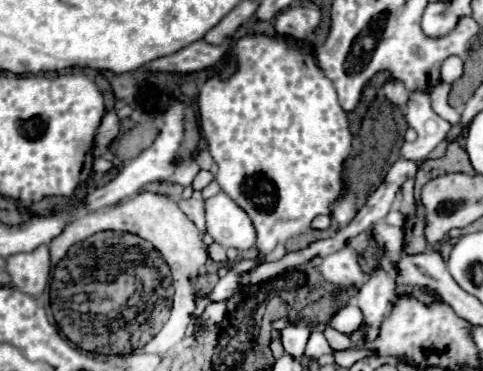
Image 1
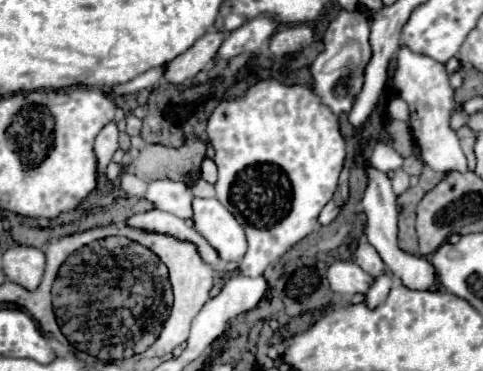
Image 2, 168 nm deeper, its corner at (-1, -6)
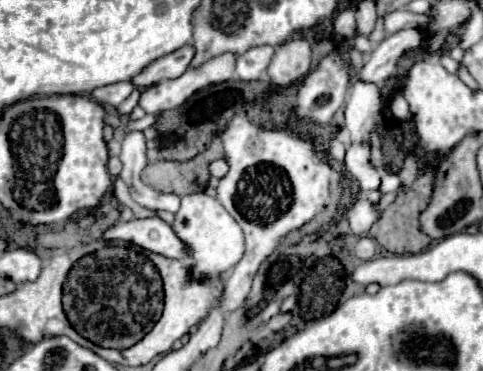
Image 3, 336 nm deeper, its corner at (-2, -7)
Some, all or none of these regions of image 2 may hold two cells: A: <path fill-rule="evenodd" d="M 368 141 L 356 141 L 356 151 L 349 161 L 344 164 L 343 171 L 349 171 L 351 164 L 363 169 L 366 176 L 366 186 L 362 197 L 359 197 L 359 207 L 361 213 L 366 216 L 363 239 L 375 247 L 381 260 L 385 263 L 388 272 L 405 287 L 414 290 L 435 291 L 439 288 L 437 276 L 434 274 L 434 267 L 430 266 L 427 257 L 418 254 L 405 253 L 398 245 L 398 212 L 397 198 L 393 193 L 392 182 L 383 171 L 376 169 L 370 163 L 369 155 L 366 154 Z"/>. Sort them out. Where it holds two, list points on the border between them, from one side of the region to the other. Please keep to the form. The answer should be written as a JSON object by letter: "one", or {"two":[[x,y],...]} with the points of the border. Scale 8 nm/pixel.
{"A":"one"}

